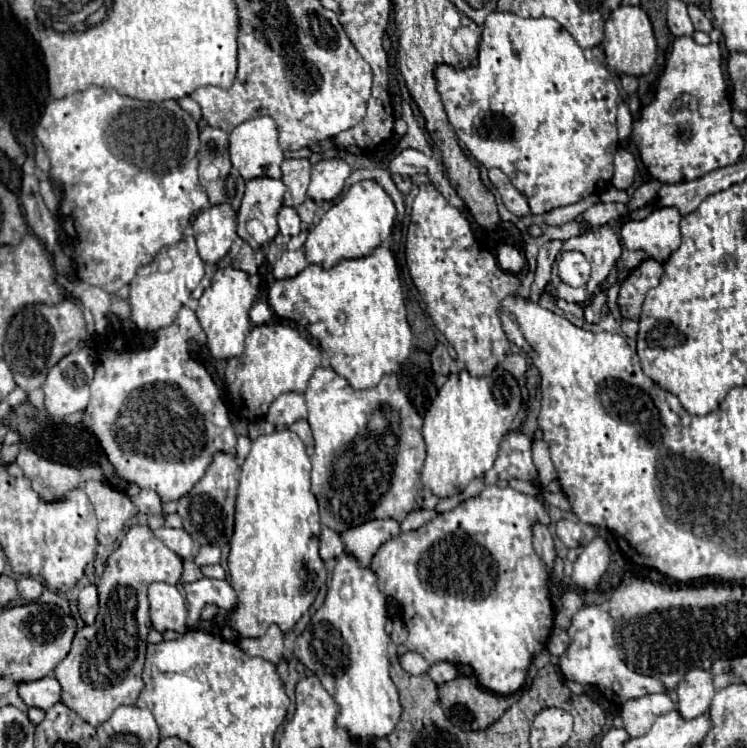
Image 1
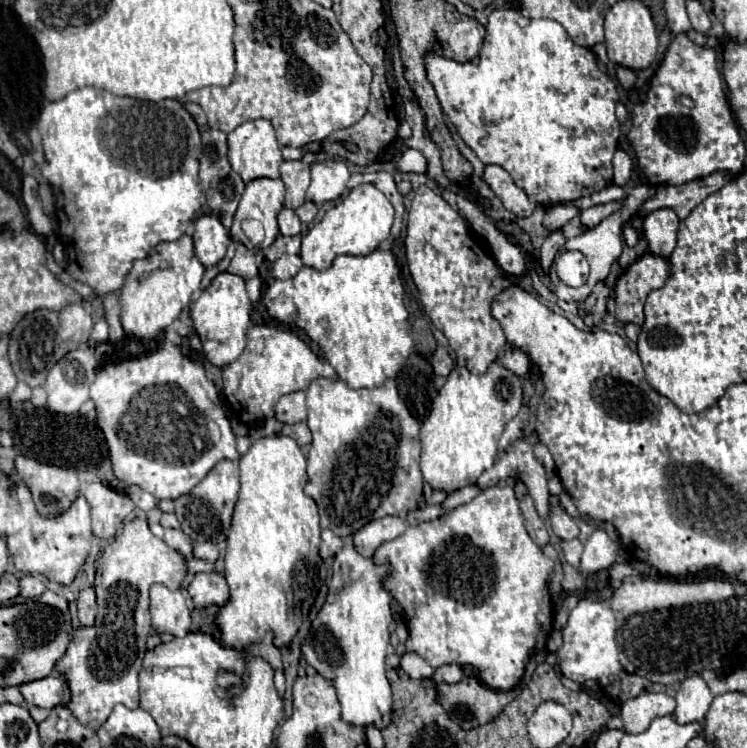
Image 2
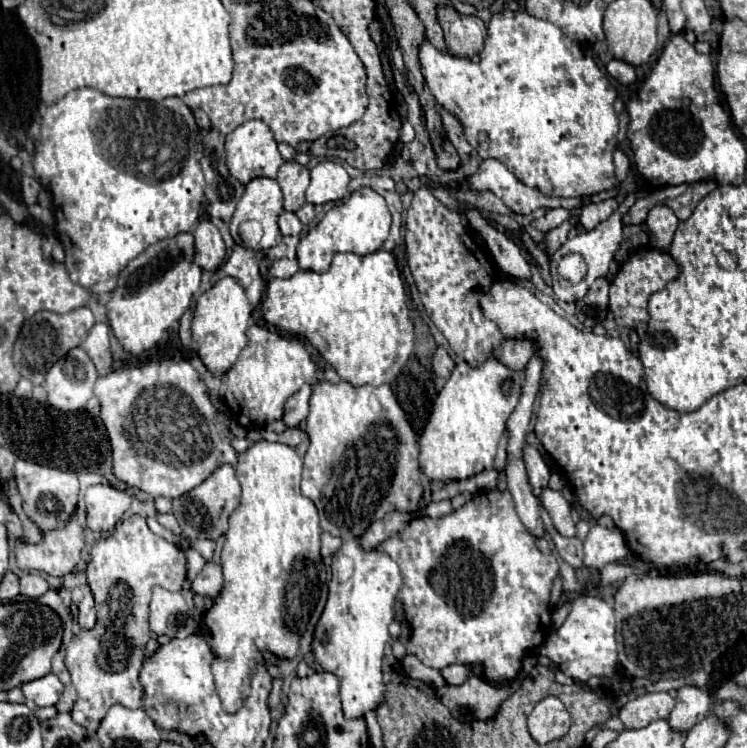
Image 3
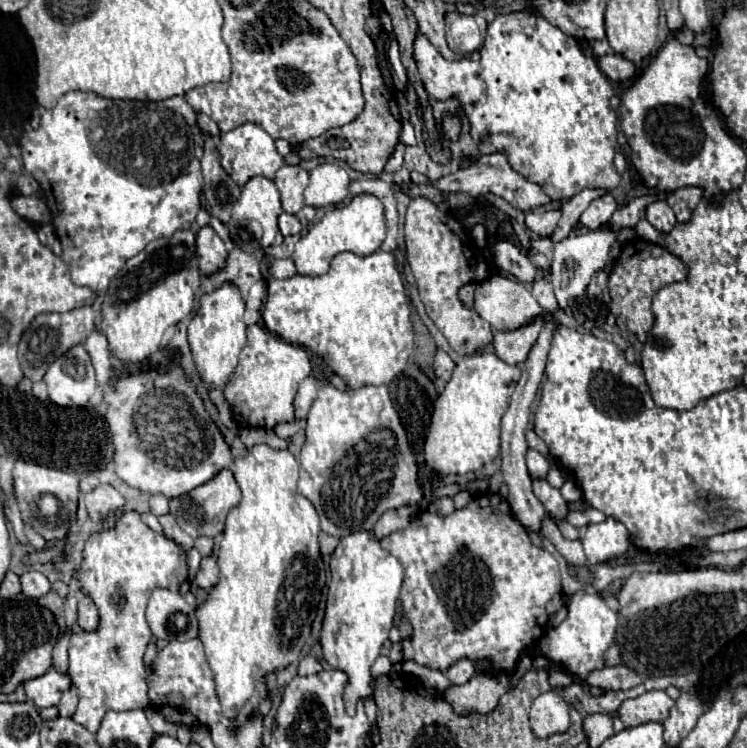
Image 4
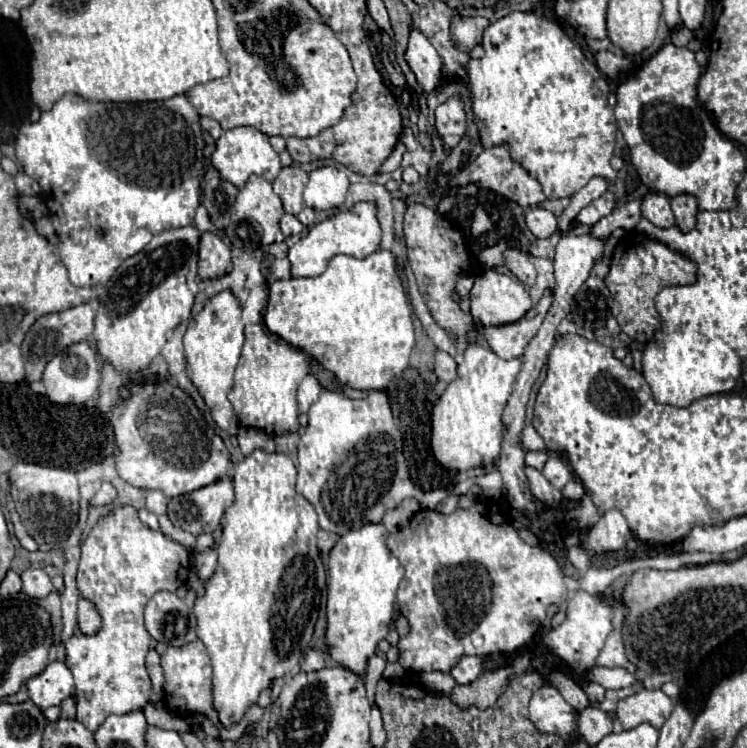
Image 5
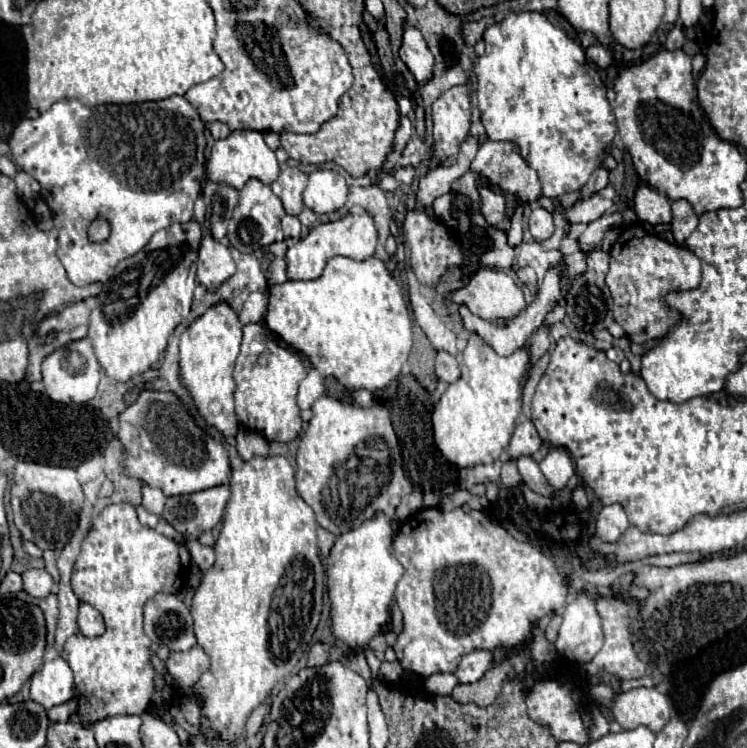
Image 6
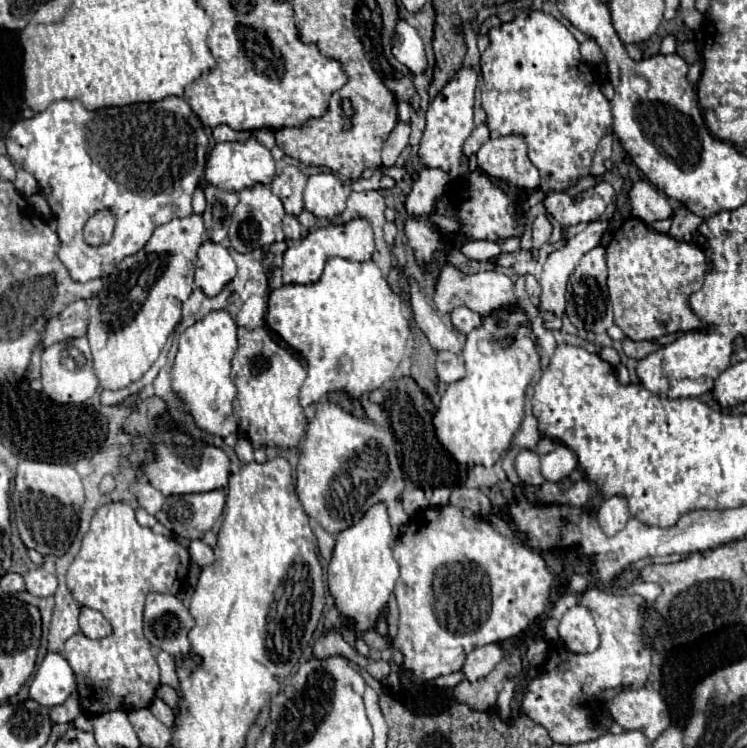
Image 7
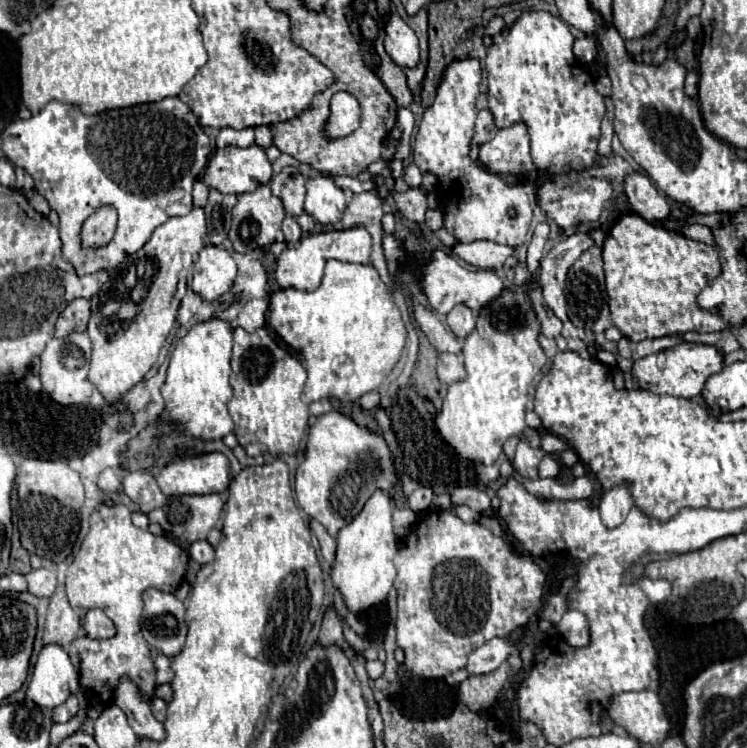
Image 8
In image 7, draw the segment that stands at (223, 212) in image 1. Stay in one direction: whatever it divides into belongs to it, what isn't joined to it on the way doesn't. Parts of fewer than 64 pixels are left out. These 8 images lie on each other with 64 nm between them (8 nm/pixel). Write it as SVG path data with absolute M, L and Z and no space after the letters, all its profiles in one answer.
M206 240L198 250L198 264L194 282L206 296L216 296L236 276L236 262L228 248Z

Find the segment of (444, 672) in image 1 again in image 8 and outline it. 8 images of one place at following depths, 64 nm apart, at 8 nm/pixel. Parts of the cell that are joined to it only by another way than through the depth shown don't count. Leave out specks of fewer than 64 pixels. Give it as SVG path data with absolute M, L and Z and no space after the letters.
M492 638L488 640L484 646L476 648L470 656L468 656L468 674L470 676L480 676L480 674L488 674L492 670L496 670L510 654L512 644L508 644L506 638Z

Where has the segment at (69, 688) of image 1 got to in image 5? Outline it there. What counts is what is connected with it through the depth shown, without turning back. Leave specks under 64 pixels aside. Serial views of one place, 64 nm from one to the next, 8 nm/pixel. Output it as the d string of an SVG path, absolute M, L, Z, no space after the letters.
M120 506L110 516L100 518L84 540L76 582L80 594L98 608L102 628L94 636L74 634L66 642L66 666L76 684L76 720L88 730L94 732L110 714L142 710L150 702L152 682L144 658L152 638L138 614L144 612L154 592L176 592L186 582L188 556L190 552L184 546L144 526L132 506Z

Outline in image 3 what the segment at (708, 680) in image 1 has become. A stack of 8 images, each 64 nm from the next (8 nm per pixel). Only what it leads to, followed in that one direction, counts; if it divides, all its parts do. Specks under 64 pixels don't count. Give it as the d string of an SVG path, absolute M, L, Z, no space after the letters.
M682 686L678 688L676 706L668 716L668 722L674 730L690 730L696 722L704 720L710 714L712 696L710 692L698 686Z

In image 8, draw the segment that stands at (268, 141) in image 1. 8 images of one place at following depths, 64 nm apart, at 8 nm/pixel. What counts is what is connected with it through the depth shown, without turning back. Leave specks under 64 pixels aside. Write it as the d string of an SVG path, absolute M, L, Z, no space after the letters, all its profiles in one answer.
M252 144L248 148L240 146L226 146L218 148L212 158L208 160L206 172L204 172L204 184L208 188L216 188L224 194L242 194L242 192L252 192L260 184L268 184L272 180L272 164L258 144Z

